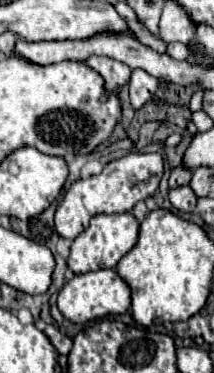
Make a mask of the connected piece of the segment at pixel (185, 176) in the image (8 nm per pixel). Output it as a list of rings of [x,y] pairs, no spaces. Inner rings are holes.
[[[176,167],[176,169],[172,169],[172,175],[170,175],[170,187],[188,185],[190,177],[192,177],[192,171],[188,167]]]

